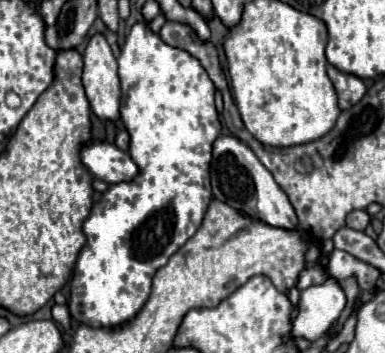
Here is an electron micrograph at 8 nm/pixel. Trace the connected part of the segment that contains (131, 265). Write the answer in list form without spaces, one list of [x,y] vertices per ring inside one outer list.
[[[146,22],[132,26],[118,58],[118,76],[122,92],[126,92],[120,102],[120,118],[130,134],[128,154],[138,166],[138,174],[132,180],[110,184],[84,222],[86,246],[74,268],[68,308],[72,304],[70,314],[78,322],[94,328],[120,326],[134,318],[150,294],[156,270],[162,268],[200,228],[212,200],[212,146],[222,134],[222,122],[214,106],[216,88],[202,64],[188,52],[164,44],[158,34],[148,30]]]

